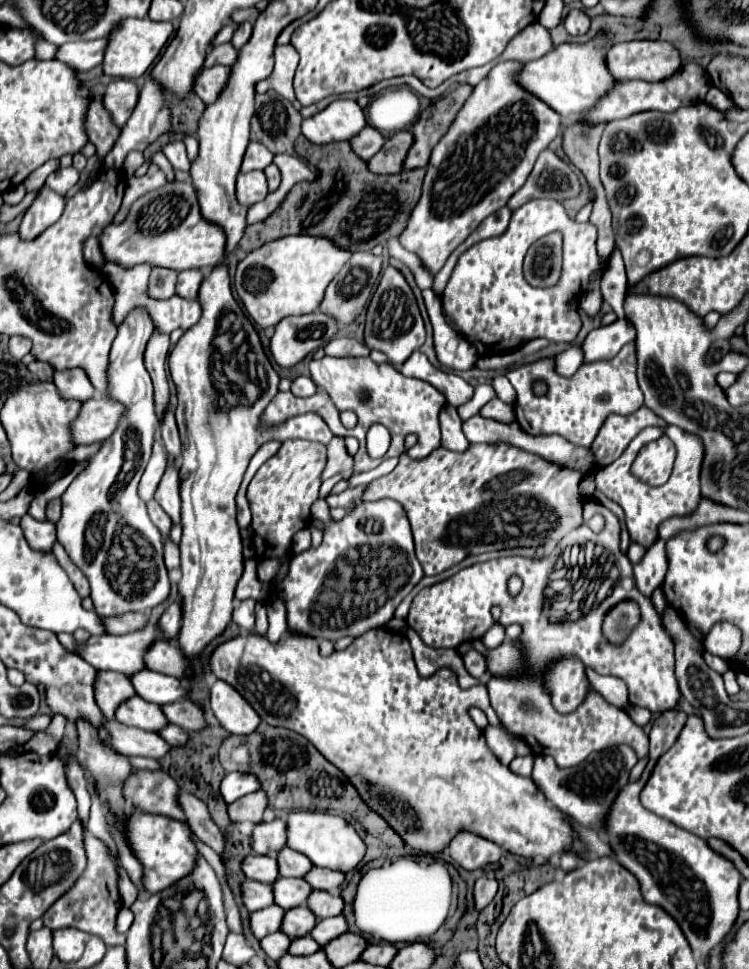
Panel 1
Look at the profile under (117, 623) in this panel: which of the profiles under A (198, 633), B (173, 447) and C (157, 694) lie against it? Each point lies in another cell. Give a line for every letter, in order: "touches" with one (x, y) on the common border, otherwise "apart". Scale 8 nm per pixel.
A: apart
B: apart
C: apart

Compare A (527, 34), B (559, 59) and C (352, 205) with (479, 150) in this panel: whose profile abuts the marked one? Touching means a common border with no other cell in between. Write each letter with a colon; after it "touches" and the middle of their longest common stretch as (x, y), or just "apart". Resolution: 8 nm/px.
A: touches (510, 60)
B: touches (535, 94)
C: touches (415, 205)

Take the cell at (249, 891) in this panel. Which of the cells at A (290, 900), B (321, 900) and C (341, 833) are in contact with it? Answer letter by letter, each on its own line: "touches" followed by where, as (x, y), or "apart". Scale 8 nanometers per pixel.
A: touches (273, 893)
B: apart
C: apart

